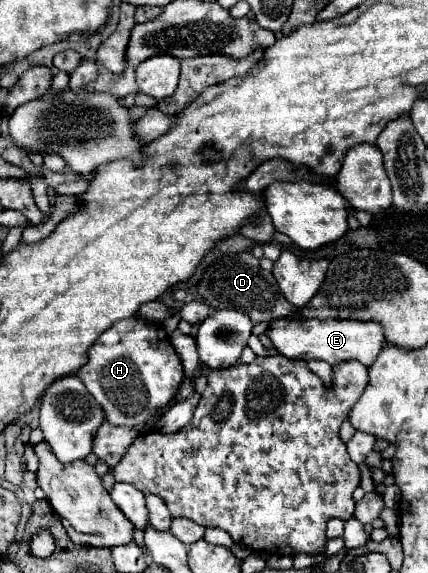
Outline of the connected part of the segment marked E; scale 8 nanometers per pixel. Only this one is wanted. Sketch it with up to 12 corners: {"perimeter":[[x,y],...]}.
{"perimeter":[[275,320],[277,352],[371,366],[383,328],[359,320]]}

